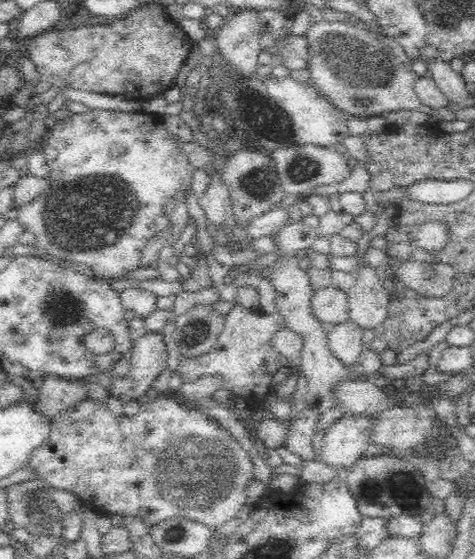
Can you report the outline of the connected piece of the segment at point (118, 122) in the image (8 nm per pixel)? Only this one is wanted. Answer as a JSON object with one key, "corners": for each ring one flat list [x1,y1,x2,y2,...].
{"corners":[[94,109,73,114,62,123,56,123,46,135,42,144,50,169,45,178,46,190,16,207,16,219,35,236,35,248,59,260,87,266,96,276,115,281,140,268,140,256,148,241,170,226,170,217,164,210,178,203,169,203,170,198,179,193,186,194,191,188,195,169,183,152,182,144,177,144,175,136,166,130,157,116,138,111]]}

